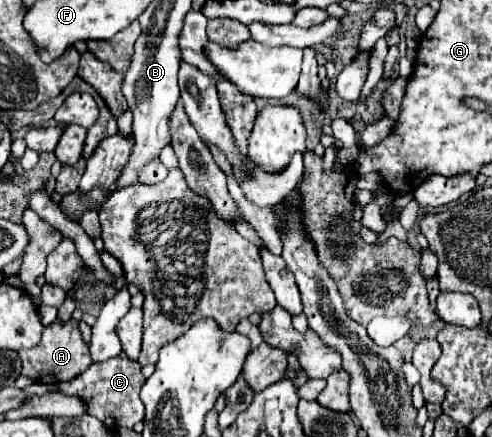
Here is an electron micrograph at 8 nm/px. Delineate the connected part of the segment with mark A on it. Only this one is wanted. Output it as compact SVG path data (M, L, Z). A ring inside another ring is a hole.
M56 319L52 325L48 325L44 329L40 345L34 347L34 349L22 349L18 353L18 357L22 361L22 375L30 377L36 383L60 383L56 379L70 381L72 377L76 377L84 369L88 369L90 363L92 363L88 343L84 341L84 337L78 329L78 321L74 321L74 319L70 319L66 323Z

